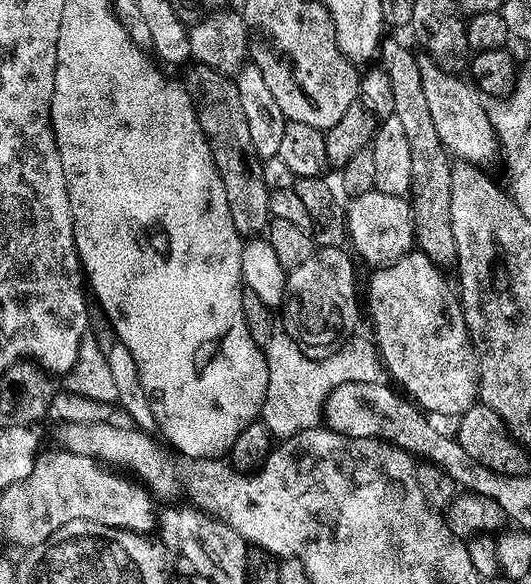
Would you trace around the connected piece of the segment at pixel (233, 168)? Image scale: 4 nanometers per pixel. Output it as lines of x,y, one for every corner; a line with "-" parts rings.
192,64
188,70
188,79
183,79
182,85
196,108
200,131
208,141
222,188
226,188
230,220
234,220
234,228
241,236
254,236
267,231
270,221
269,188
264,179
264,163
254,148
254,140
250,140
250,124
246,124
242,96
238,96
235,81
212,68
208,64

